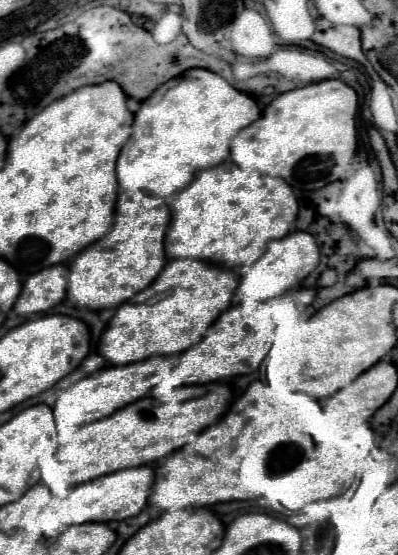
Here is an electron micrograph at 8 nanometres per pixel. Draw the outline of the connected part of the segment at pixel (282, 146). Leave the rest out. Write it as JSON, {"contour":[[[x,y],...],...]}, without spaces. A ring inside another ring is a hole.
{"contour":[[[323,80],[275,96],[261,118],[231,140],[231,160],[247,170],[277,176],[301,192],[319,190],[341,178],[357,150],[357,94],[341,80]]]}

